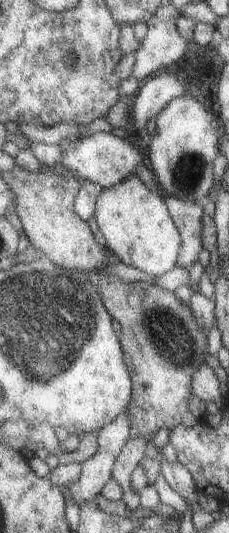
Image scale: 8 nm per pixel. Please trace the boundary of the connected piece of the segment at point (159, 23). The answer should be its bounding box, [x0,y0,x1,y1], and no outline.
[130,16,188,82]

